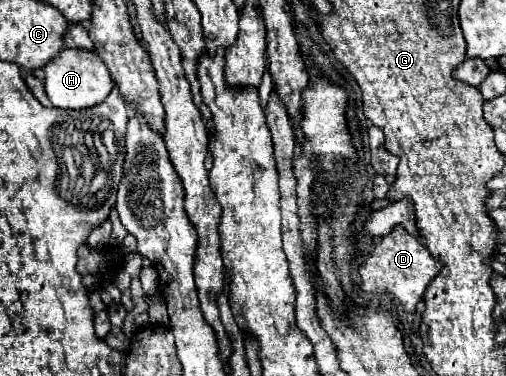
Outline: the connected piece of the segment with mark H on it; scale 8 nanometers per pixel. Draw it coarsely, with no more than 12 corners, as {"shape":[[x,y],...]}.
{"shape":[[64,49],[44,67],[58,109],[102,103],[114,87],[96,53]]}

